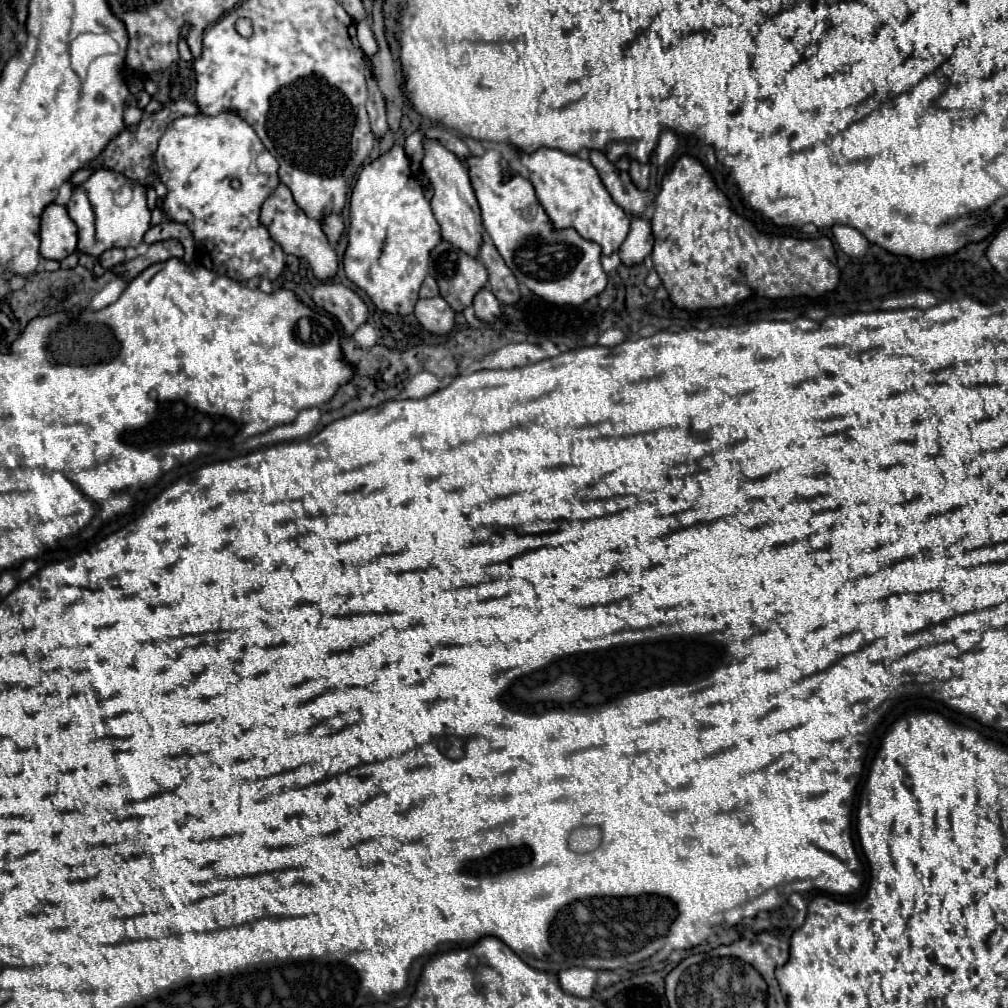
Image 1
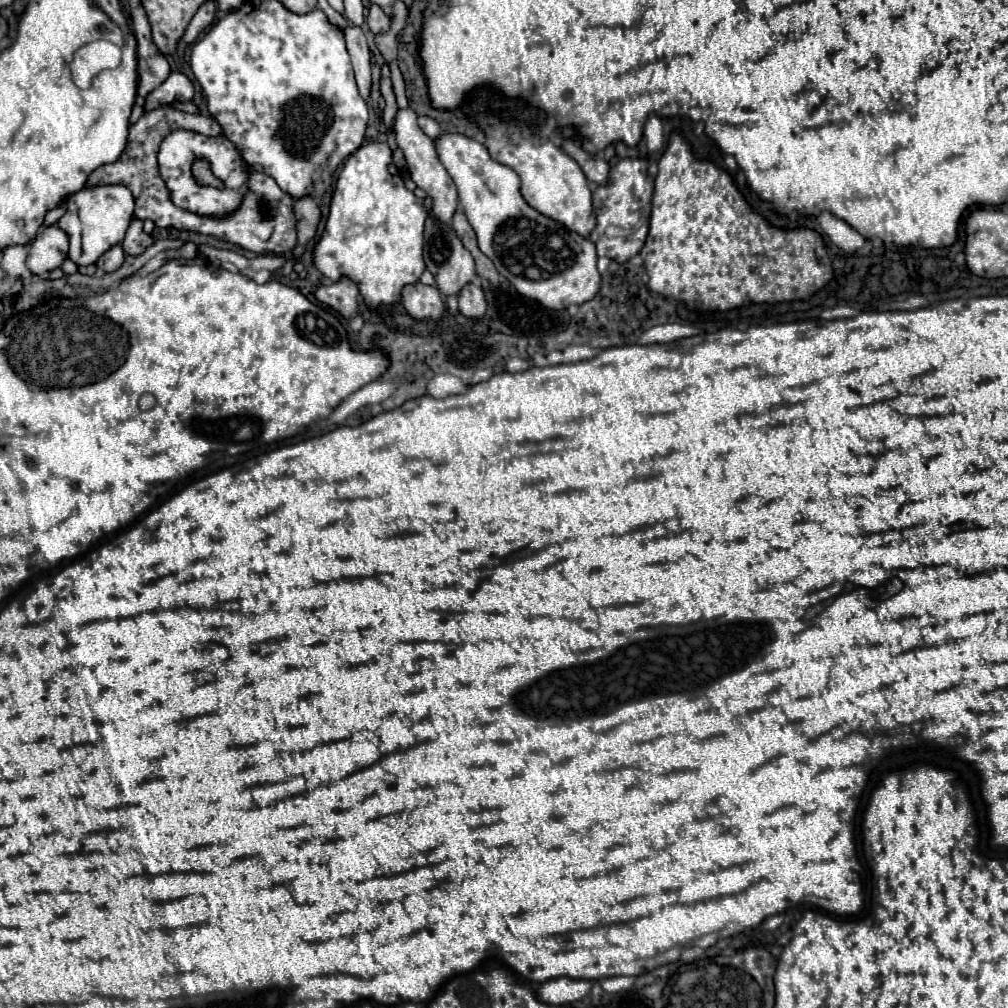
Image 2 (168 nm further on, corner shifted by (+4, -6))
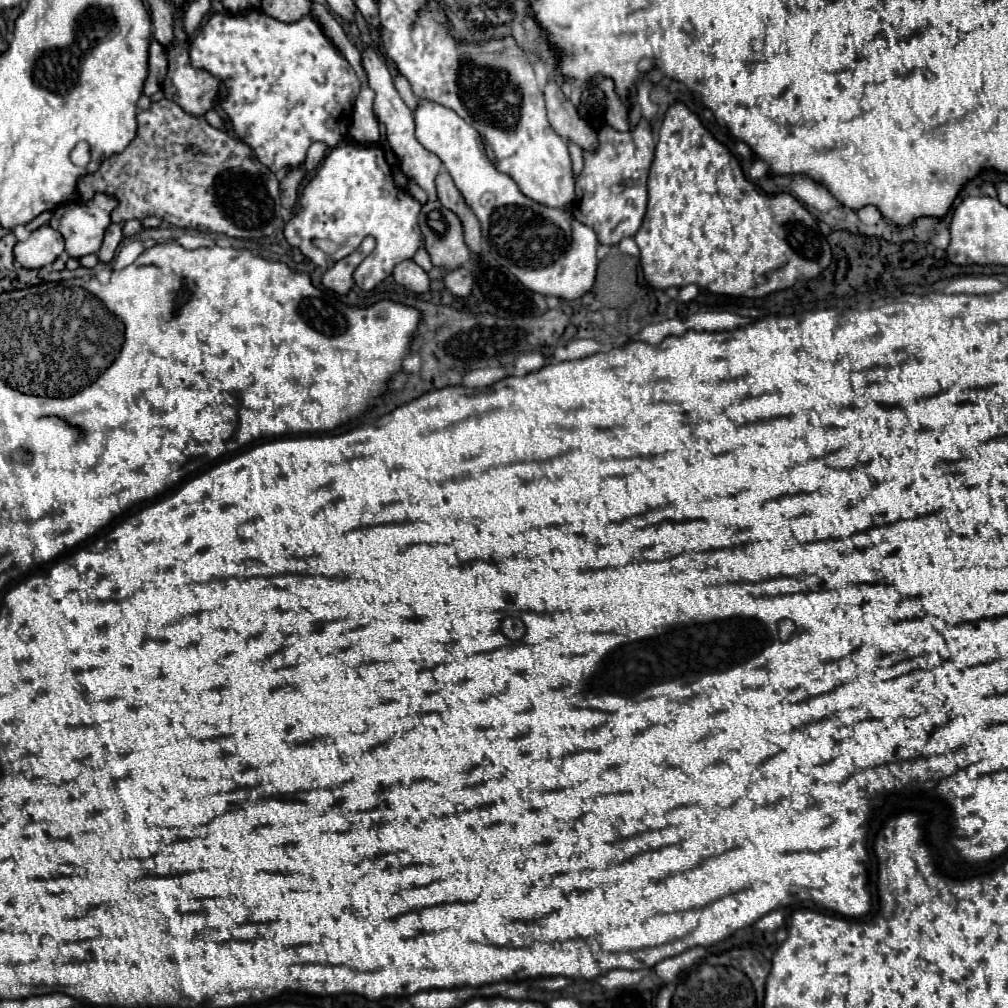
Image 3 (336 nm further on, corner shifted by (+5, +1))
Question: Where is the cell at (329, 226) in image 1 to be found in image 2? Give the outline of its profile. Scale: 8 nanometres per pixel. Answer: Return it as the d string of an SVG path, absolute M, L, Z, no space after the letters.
M311 195L295 199L293 201L293 211L295 211L295 219L297 219L299 245L296 245L292 252L294 257L298 259L305 252L307 244L313 239L321 213L319 213L319 207L315 205Z

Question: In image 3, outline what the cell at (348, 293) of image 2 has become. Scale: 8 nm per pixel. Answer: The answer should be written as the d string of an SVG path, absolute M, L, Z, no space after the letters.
M370 236L364 238L364 242L360 244L360 248L354 254L338 260L332 268L328 268L328 272L322 276L322 286L340 294L340 296L348 294L350 288L354 286L352 274L354 274L356 266L374 250L374 246L376 246L374 238L370 238Z

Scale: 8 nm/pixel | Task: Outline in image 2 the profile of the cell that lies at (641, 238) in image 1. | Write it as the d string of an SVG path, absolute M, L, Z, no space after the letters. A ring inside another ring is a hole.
M613 157L609 161L609 181L605 185L597 185L593 189L593 211L595 211L595 227L589 239L597 245L599 255L607 255L619 263L629 261L637 255L645 243L649 231L649 215L651 215L651 197L653 197L653 181L647 173L649 159L621 159ZM605 229L617 229L617 235L609 237Z

